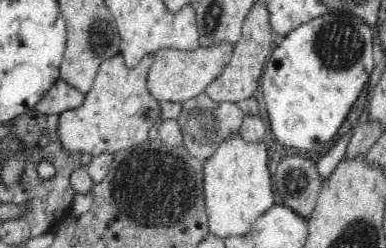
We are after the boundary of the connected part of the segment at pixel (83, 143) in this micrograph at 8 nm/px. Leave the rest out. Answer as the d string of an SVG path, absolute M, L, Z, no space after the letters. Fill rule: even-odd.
M120 53L103 61L83 103L59 115L58 135L63 150L99 156L117 153L148 139L149 129L162 121L159 101L151 95L147 85L153 58L151 54L143 57L135 69L125 65Z

